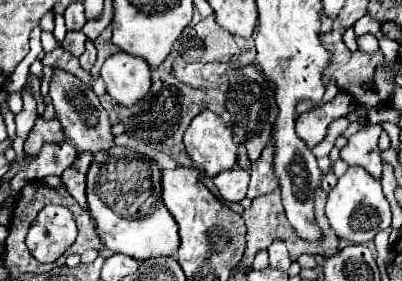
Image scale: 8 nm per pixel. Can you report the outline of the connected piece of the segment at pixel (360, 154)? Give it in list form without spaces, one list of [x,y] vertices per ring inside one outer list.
[[[369,125],[367,129],[357,131],[347,145],[341,149],[341,159],[347,165],[355,165],[355,167],[363,167],[369,171],[371,177],[381,179],[383,173],[383,163],[379,157],[379,147],[377,147],[377,139],[381,135],[381,125]]]

